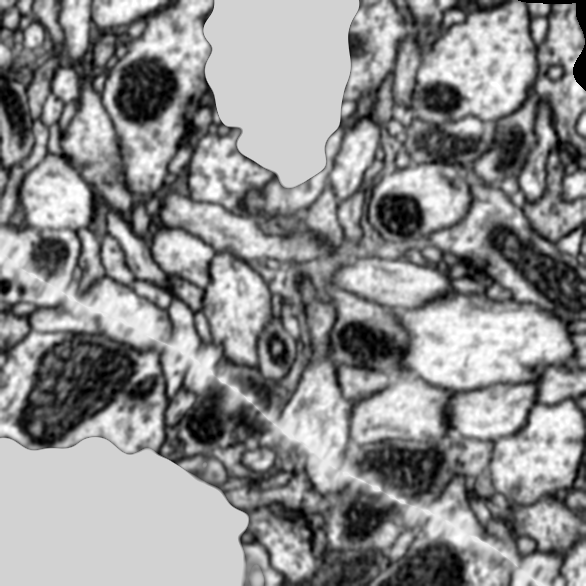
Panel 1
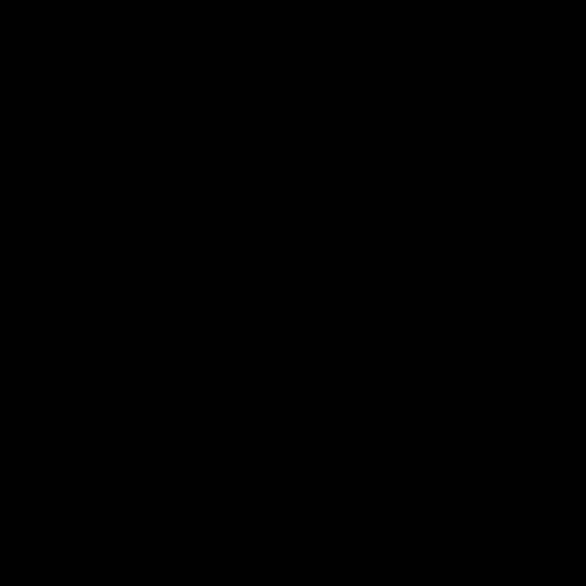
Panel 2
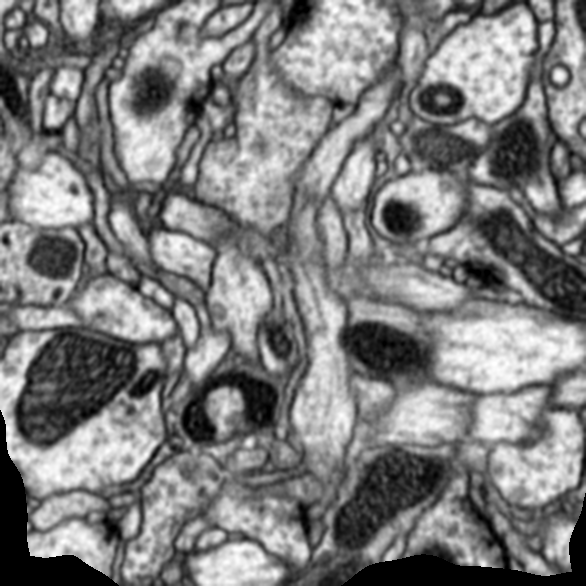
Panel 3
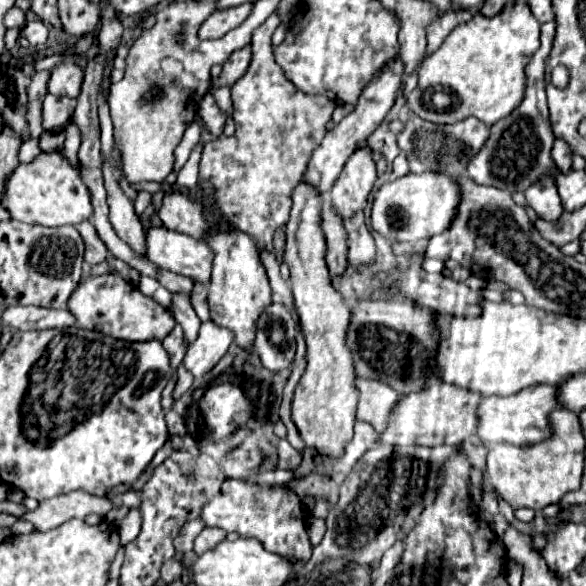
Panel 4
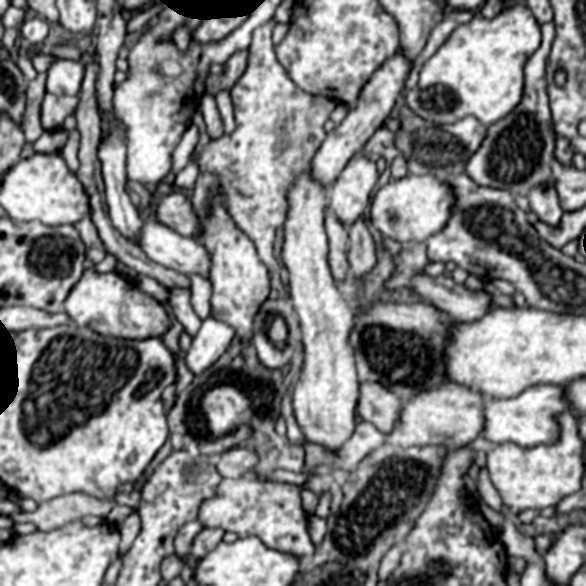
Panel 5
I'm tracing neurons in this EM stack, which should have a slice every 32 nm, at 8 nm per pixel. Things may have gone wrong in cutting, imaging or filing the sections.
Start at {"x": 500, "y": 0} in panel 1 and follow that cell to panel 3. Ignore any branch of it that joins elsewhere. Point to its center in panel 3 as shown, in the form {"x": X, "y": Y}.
{"x": 496, "y": 2}

